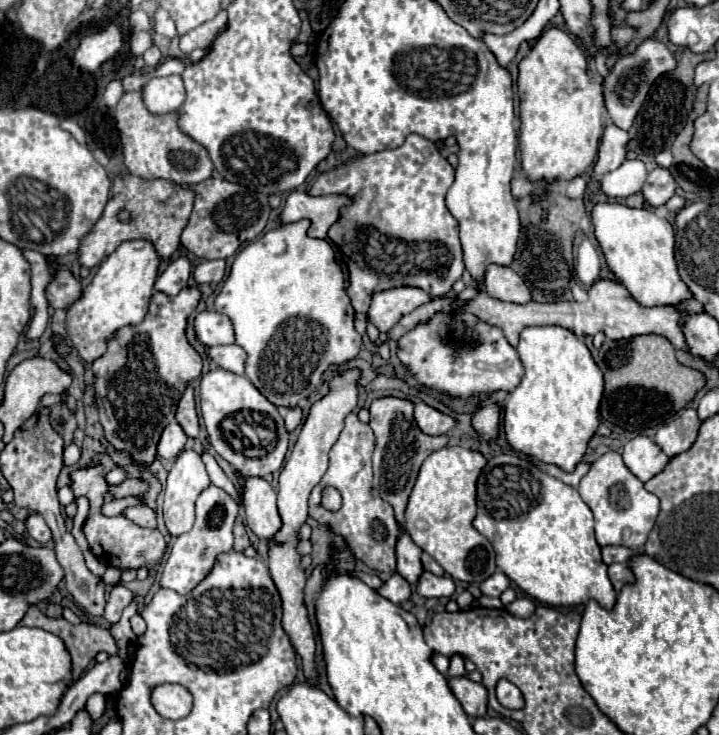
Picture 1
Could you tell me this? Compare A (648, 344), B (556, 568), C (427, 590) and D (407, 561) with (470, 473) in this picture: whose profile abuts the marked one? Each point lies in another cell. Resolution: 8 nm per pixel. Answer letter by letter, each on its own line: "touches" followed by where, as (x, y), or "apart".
A: apart
B: touches (475, 515)
C: touches (452, 577)
D: touches (413, 540)

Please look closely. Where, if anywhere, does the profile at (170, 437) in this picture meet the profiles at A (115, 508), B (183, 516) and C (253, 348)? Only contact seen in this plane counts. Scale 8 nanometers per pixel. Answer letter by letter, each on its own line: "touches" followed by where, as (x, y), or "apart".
A: apart
B: touches (179, 454)
C: apart

